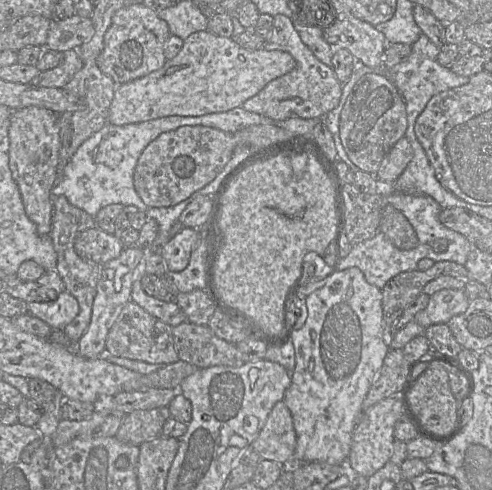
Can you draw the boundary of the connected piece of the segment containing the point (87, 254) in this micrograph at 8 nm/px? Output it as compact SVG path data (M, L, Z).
M93 227L78 234L74 241L74 249L82 258L102 266L119 257L125 247L115 235Z

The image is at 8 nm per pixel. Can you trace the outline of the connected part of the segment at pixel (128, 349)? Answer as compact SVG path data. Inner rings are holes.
M133 301L126 303L106 339L106 350L113 356L149 364L169 365L179 361L174 344L173 327L149 314Z

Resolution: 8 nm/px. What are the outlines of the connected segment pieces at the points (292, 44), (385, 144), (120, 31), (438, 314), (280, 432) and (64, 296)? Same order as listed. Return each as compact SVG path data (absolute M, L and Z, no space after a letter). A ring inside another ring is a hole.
M282 14L275 15L271 33L263 48L288 52L296 61L296 66L287 74L269 82L258 94L242 104L242 108L273 120L291 117L311 119L323 118L336 108L341 99L343 84L337 79L331 66L321 62L302 42L292 20Z
M367 72L355 83L339 121L340 138L349 159L359 170L375 175L387 153L407 129L405 101L385 72Z
M144 3L124 7L112 17L104 36L104 48L97 58L97 66L116 85L144 77L165 64L164 49L170 35L168 24Z
M442 289L430 296L428 305L414 316L423 328L433 324L447 324L454 316L465 312L470 300L464 289Z
M282 400L274 405L259 436L251 446L259 454L262 460L270 460L277 462L282 466L289 466L290 464L296 464L295 461L293 461L296 440L297 437L291 412Z
M69 292L60 293L55 300L27 303L28 312L45 321L52 329L64 329L79 313L79 303Z

